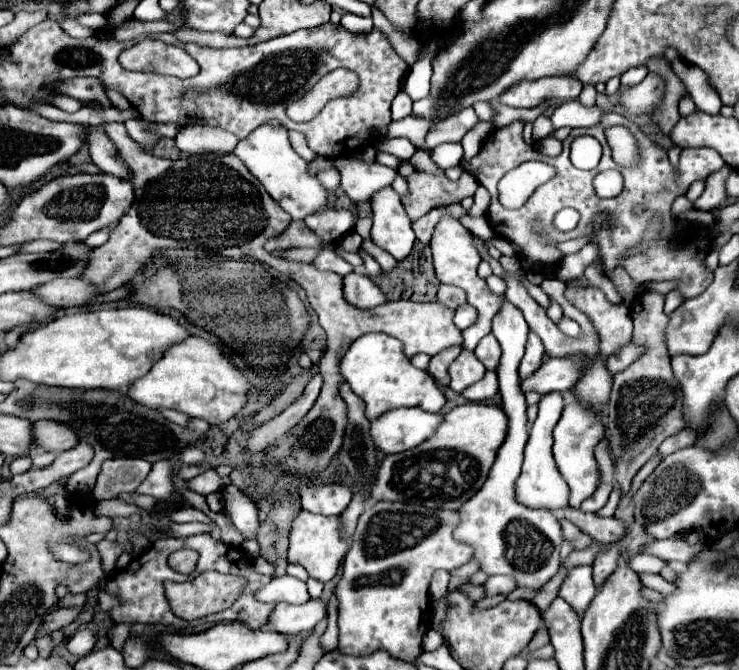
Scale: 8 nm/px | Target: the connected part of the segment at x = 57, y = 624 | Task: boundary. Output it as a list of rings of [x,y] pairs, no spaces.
[[[77,606],[75,608],[57,608],[49,616],[45,616],[43,626],[41,626],[41,632],[47,632],[49,634],[53,630],[61,630],[67,624],[75,622],[79,614],[81,614],[81,608],[77,608]]]

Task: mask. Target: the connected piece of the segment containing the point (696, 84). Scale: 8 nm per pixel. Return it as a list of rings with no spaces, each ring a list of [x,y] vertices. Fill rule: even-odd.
[[[680,58],[673,60],[671,67],[692,96],[697,109],[710,115],[720,113],[723,104],[717,92],[709,86],[705,72],[700,71],[697,66],[688,66],[688,63]]]

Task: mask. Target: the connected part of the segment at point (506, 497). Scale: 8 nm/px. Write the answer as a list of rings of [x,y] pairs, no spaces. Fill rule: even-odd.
[[[503,304],[501,312],[493,318],[493,336],[497,338],[503,354],[497,366],[499,376],[499,394],[503,400],[503,412],[507,414],[509,426],[507,436],[501,448],[497,450],[497,458],[489,470],[489,478],[481,486],[481,490],[459,510],[461,524],[455,530],[457,540],[469,542],[475,548],[473,558],[481,562],[481,570],[489,576],[507,574],[517,580],[517,586],[525,588],[541,588],[547,580],[551,580],[559,572],[559,552],[561,552],[561,524],[551,510],[545,508],[529,508],[517,502],[515,498],[515,482],[521,474],[523,464],[523,448],[527,442],[527,402],[521,390],[519,380],[519,362],[525,354],[529,326],[525,318],[513,304]]]

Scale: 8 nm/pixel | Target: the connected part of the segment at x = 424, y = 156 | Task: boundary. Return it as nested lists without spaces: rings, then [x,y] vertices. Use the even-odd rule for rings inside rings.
[[[417,150],[413,157],[406,162],[413,165],[415,169],[425,170],[433,174],[444,174],[444,171],[431,160],[430,155],[422,150]]]

